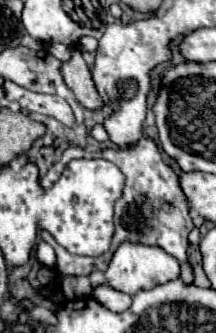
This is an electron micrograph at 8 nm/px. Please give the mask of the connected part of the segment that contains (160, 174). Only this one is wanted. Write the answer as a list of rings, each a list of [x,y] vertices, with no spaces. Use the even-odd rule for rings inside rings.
[[[142,137],[136,145],[128,147],[128,149],[118,149],[118,147],[112,147],[112,149],[102,149],[102,151],[96,151],[96,153],[86,153],[84,149],[80,147],[70,147],[64,151],[64,155],[60,157],[60,161],[56,161],[48,173],[40,179],[40,185],[42,187],[52,187],[64,167],[72,161],[72,159],[78,159],[78,157],[102,157],[102,159],[108,159],[112,161],[126,177],[126,187],[124,187],[124,195],[122,199],[116,203],[116,233],[112,237],[112,245],[110,249],[100,255],[100,257],[78,257],[78,255],[70,255],[64,247],[58,247],[58,243],[54,241],[54,237],[50,233],[40,233],[40,239],[46,241],[48,245],[54,247],[56,251],[56,259],[58,259],[58,273],[60,275],[90,275],[92,271],[106,271],[108,267],[108,261],[110,257],[114,255],[116,247],[122,243],[122,241],[134,241],[134,243],[144,243],[144,245],[156,245],[156,247],[162,247],[166,253],[170,253],[172,257],[176,257],[178,261],[186,261],[186,249],[188,249],[188,233],[194,229],[192,225],[192,219],[188,215],[188,203],[186,203],[186,197],[182,195],[182,189],[180,189],[180,183],[178,183],[178,175],[172,171],[172,167],[168,167],[164,161],[162,161],[162,155],[156,147],[154,141],[150,141],[148,137]],[[178,213],[184,213],[184,223],[182,227],[174,227],[168,225],[162,215],[176,215]]]

